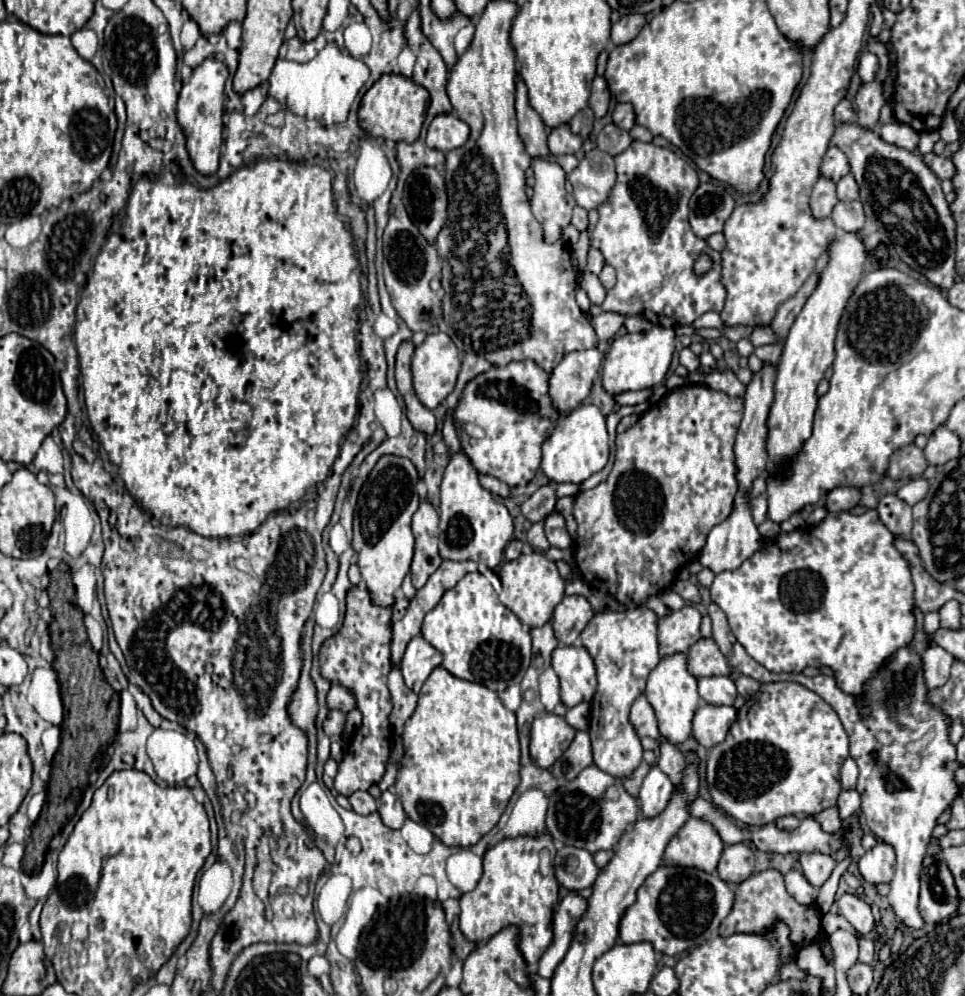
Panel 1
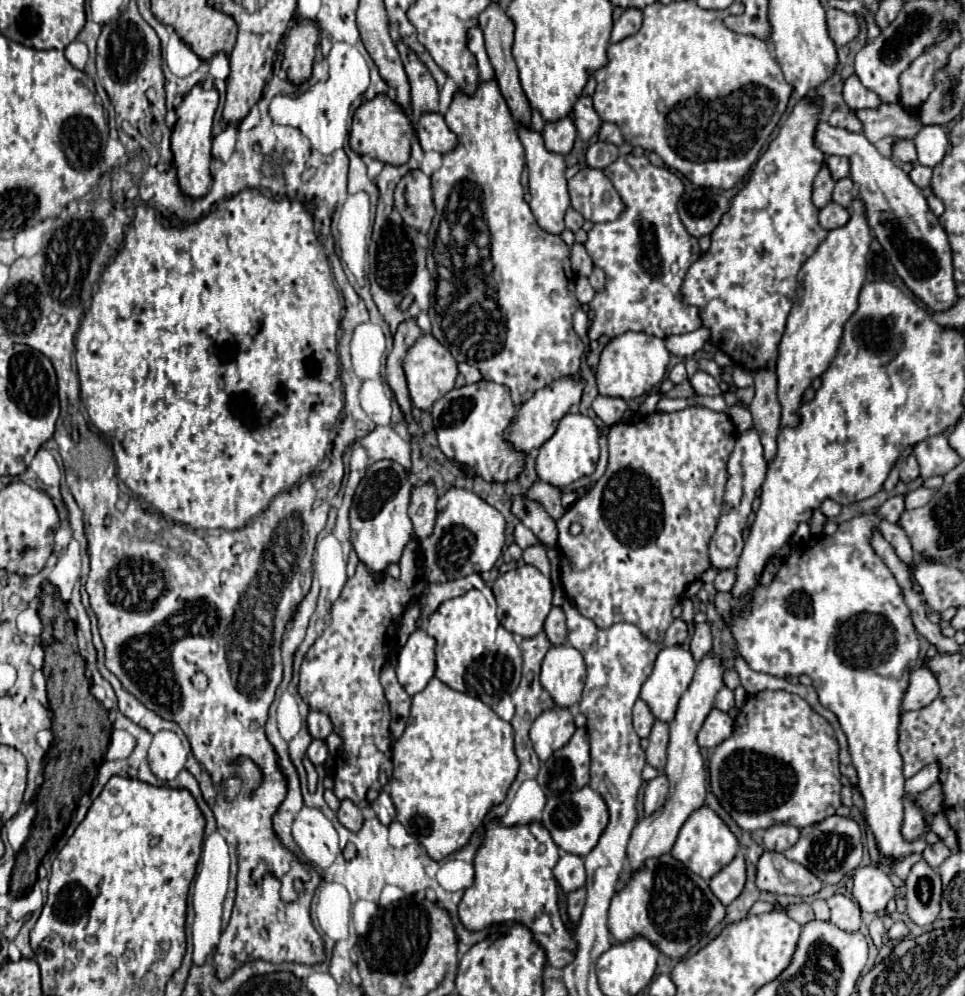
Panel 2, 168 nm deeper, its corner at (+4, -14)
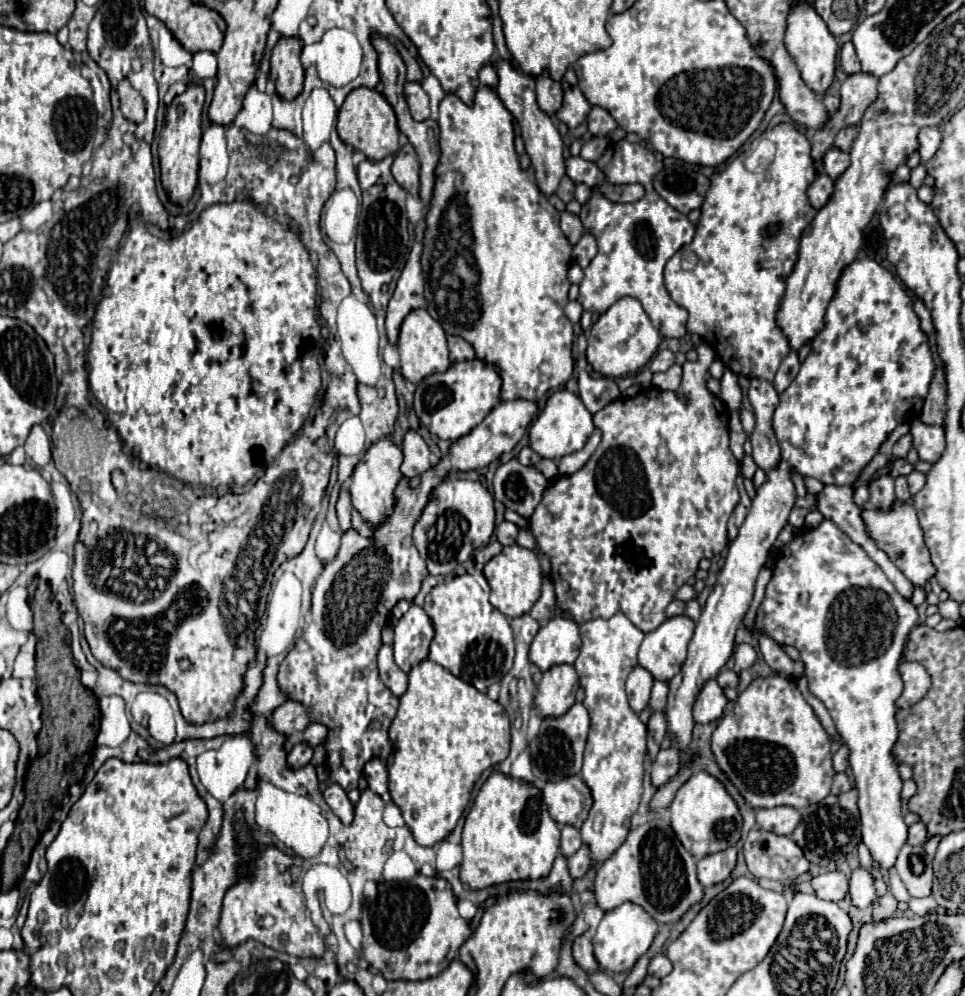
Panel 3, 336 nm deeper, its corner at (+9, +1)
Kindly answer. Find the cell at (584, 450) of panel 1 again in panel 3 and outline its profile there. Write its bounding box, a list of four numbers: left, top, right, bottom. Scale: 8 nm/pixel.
[529,390,595,460]

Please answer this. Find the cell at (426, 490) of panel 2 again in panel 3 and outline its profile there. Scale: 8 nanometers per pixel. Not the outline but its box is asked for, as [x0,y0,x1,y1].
[401,430,431,488]

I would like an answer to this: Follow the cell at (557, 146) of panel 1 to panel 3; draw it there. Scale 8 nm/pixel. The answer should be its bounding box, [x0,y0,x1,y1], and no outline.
[537,74,563,116]

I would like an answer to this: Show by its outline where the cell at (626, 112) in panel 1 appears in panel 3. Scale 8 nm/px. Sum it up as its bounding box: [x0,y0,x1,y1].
[587,106,617,136]

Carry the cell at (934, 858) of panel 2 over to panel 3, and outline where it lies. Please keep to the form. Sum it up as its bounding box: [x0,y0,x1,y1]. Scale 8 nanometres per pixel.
[909,822,927,846]

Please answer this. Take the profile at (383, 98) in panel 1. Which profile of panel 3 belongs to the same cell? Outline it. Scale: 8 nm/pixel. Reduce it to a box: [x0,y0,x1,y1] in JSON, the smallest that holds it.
[337,88,399,160]

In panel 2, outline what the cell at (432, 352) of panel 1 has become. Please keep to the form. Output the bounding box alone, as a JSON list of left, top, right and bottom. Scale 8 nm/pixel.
[404,333,458,411]

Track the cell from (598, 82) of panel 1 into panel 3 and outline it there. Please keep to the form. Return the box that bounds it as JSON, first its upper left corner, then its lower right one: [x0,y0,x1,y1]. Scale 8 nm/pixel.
[557,86,591,128]

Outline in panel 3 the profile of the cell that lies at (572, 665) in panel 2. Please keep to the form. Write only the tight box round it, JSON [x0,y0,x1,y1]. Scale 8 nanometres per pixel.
[529,618,581,672]

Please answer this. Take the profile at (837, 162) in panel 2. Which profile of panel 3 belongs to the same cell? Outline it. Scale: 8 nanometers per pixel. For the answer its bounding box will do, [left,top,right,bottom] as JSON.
[833,128,857,152]

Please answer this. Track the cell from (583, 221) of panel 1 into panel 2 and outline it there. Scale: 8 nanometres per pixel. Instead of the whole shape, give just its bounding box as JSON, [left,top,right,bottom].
[566,207,584,233]

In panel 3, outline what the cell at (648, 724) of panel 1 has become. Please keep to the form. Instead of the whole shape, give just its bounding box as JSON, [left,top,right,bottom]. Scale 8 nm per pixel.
[627,666,653,714]

